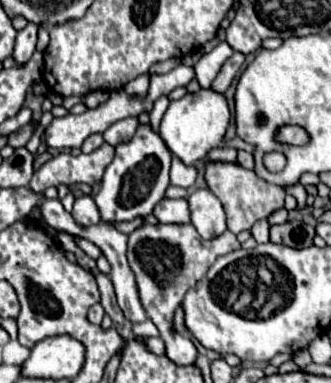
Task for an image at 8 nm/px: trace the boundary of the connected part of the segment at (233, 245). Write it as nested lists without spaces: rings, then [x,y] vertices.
[[[143,223],[139,229],[135,229],[129,235],[127,259],[129,259],[129,267],[137,277],[141,303],[147,315],[151,315],[151,321],[157,325],[161,339],[165,341],[165,347],[167,347],[167,357],[175,365],[187,367],[187,365],[195,365],[197,361],[197,349],[193,341],[187,337],[181,337],[171,329],[173,313],[181,305],[181,297],[207,273],[207,269],[215,263],[219,255],[227,255],[237,249],[241,249],[241,243],[231,231],[225,231],[221,237],[213,241],[201,241],[199,233],[193,229],[191,223],[189,225]]]

